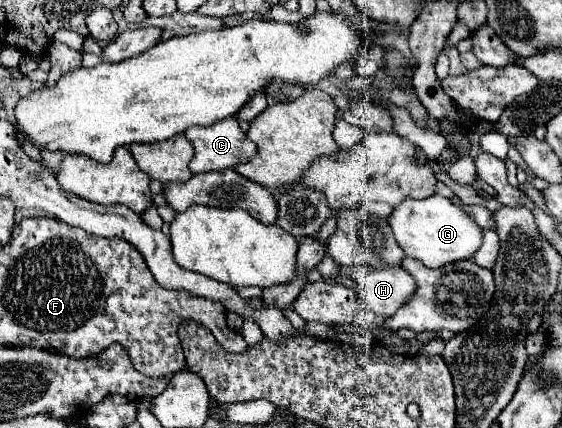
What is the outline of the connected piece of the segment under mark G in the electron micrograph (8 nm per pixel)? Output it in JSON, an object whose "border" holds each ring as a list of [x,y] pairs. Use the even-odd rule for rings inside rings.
{"border":[[[439,194],[423,200],[403,200],[389,216],[389,226],[405,256],[423,262],[427,268],[441,268],[459,260],[471,260],[483,238],[483,228],[459,204]]]}

